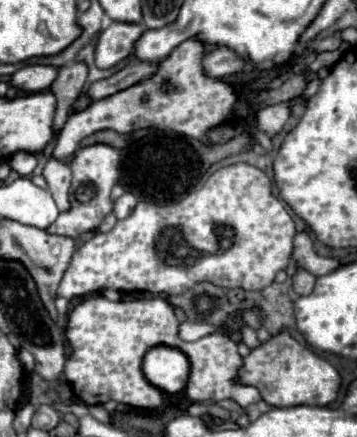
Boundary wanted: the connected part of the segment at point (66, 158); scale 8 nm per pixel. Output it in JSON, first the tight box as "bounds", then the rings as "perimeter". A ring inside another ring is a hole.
{"bounds":[52,40,236,164],"perimeter":[[[186,40],[174,48],[174,54],[160,62],[158,74],[154,74],[150,80],[130,86],[114,96],[92,102],[86,110],[72,114],[66,126],[58,132],[58,142],[54,146],[52,158],[70,164],[74,152],[80,148],[80,140],[100,130],[132,132],[140,128],[168,128],[178,134],[198,138],[204,144],[210,144],[206,132],[224,124],[230,118],[236,94],[230,84],[204,76],[202,56],[204,44],[198,40]]]}

